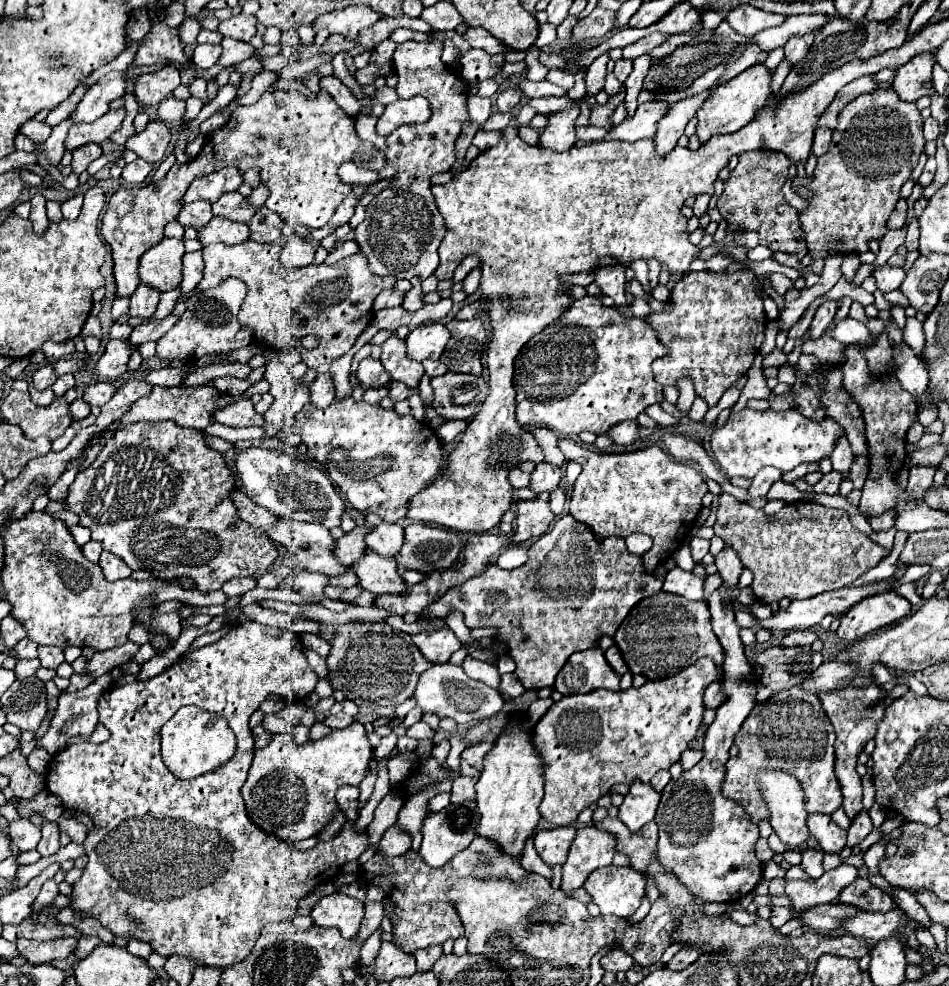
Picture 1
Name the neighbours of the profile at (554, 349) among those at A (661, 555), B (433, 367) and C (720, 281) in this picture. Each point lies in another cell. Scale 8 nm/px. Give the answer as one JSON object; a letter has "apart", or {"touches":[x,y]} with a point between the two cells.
{"A":{"touches":[568,436]},"B":"apart","C":{"touches":[658,356]}}

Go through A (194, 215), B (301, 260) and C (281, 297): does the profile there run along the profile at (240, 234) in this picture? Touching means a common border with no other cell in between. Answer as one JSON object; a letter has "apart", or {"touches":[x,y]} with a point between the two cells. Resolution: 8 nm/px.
{"A":{"touches":[206,222]},"B":"apart","C":{"touches":[227,244]}}

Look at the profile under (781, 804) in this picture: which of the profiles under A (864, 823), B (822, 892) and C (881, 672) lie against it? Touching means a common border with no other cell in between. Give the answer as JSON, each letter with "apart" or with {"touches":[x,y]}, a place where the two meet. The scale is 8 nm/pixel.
{"A":"apart","B":"apart","C":"apart"}

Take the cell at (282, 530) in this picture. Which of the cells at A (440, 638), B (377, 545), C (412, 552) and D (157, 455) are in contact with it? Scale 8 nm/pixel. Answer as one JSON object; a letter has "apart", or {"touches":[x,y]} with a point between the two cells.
{"A":"apart","B":"apart","C":"apart","D":{"touches":[267,535]}}

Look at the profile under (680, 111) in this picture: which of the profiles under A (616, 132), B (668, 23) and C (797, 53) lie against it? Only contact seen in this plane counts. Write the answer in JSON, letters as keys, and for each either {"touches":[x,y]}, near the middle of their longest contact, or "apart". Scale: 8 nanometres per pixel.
{"A":{"touches":[658,120]},"B":"apart","C":"apart"}

